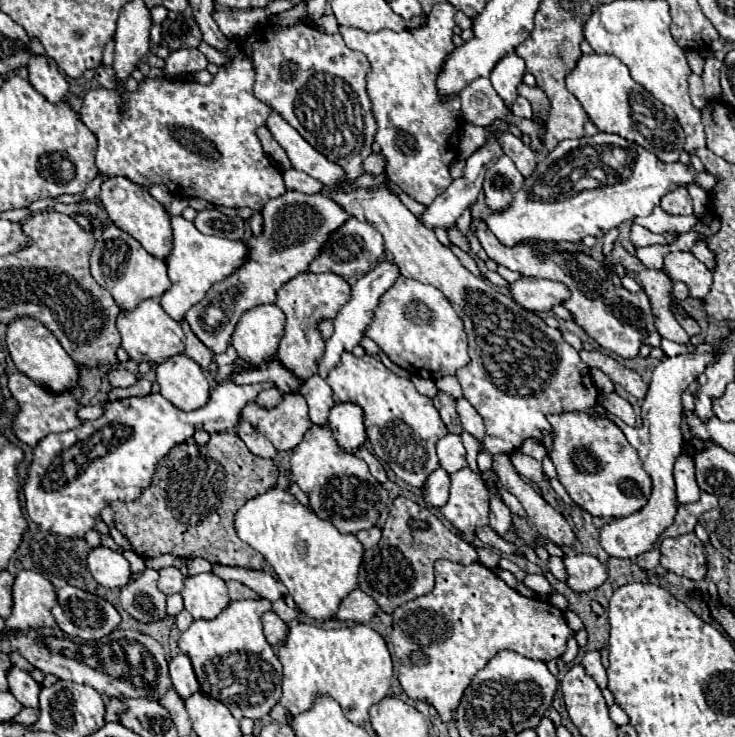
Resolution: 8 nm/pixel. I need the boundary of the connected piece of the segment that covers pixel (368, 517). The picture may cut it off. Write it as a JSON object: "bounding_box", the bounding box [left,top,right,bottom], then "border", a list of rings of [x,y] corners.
{"bounding_box":[290,426,388,534],"border":[[[312,426],[294,448],[290,464],[296,484],[308,496],[308,508],[318,518],[332,522],[342,534],[358,534],[360,530],[376,526],[380,514],[388,506],[388,492],[374,480],[366,462],[344,452],[328,426]]]}

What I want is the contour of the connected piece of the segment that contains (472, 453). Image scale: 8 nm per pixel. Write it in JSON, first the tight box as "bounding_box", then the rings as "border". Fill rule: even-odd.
{"bounding_box":[460,432,480,470],"border":[[[462,432],[460,438],[462,438],[464,448],[466,448],[466,452],[468,452],[468,456],[466,456],[466,458],[468,458],[468,468],[470,468],[470,470],[478,470],[478,466],[476,466],[476,456],[478,456],[478,452],[480,452],[478,440],[476,440],[474,436],[470,436],[468,432]]]}

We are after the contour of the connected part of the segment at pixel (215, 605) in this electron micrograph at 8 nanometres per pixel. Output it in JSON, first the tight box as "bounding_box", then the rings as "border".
{"bounding_box":[182,572,230,620],"border":[[[212,572],[186,578],[182,598],[184,608],[196,620],[214,620],[230,604],[226,584]]]}

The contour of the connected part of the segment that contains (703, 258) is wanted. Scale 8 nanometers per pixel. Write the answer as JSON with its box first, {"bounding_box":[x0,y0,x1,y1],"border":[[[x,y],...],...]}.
{"bounding_box":[692,242,716,268],"border":[[[696,242],[696,244],[694,244],[694,248],[692,248],[692,254],[694,254],[700,262],[704,262],[708,268],[712,268],[712,266],[714,266],[714,262],[716,262],[714,254],[706,248],[706,244],[704,244],[704,242]]]}

